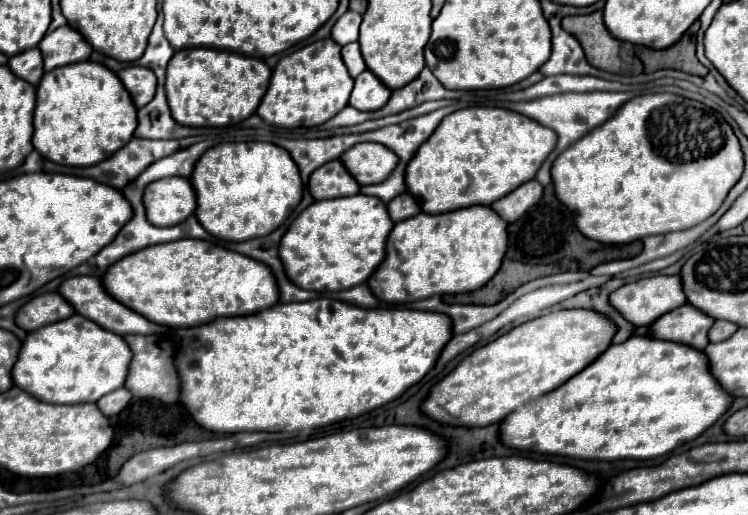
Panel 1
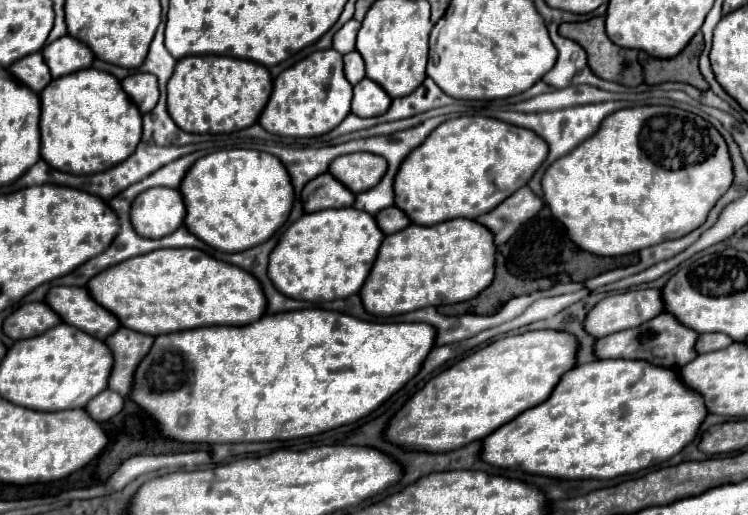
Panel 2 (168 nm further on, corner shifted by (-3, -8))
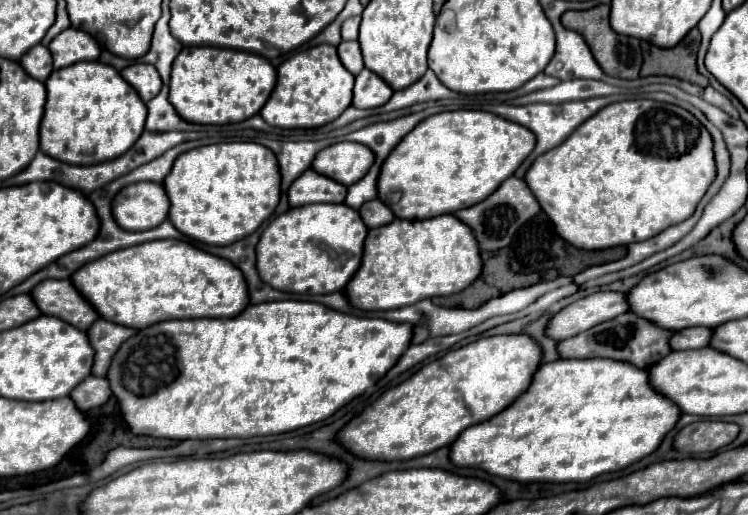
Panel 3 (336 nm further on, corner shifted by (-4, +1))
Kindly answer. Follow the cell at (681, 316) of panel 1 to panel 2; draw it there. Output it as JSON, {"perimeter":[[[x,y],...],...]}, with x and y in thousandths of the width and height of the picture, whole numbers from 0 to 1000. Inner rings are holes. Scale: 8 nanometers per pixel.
{"perimeter":[[[885,608],[882,616],[874,616],[872,623],[864,623],[861,631],[850,639],[837,639],[837,643],[818,647],[818,650],[799,658],[797,685],[802,697],[826,697],[826,693],[829,697],[861,697],[866,705],[912,717],[914,709],[920,709],[922,701],[933,693],[933,682],[928,678],[933,654],[936,650],[928,639],[920,639],[917,631],[904,623],[901,612]]]}

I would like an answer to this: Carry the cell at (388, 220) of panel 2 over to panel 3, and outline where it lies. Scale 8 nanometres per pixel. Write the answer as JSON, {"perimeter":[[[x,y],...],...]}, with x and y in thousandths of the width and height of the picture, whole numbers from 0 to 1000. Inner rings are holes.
{"perimeter":[[[507,384],[488,392],[488,396],[480,404],[480,419],[483,419],[483,427],[488,431],[491,443],[504,443],[504,439],[509,439],[509,435],[520,435],[520,431],[525,431],[525,423],[528,423],[525,412],[523,412]]]}

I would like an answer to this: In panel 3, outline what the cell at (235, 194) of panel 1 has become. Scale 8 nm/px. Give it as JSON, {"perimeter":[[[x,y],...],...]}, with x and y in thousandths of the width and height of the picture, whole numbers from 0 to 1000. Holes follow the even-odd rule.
{"perimeter":[[[298,276],[245,295],[218,350],[226,384],[226,431],[247,458],[285,478],[311,474],[341,450],[376,384],[370,307],[341,276]]]}

